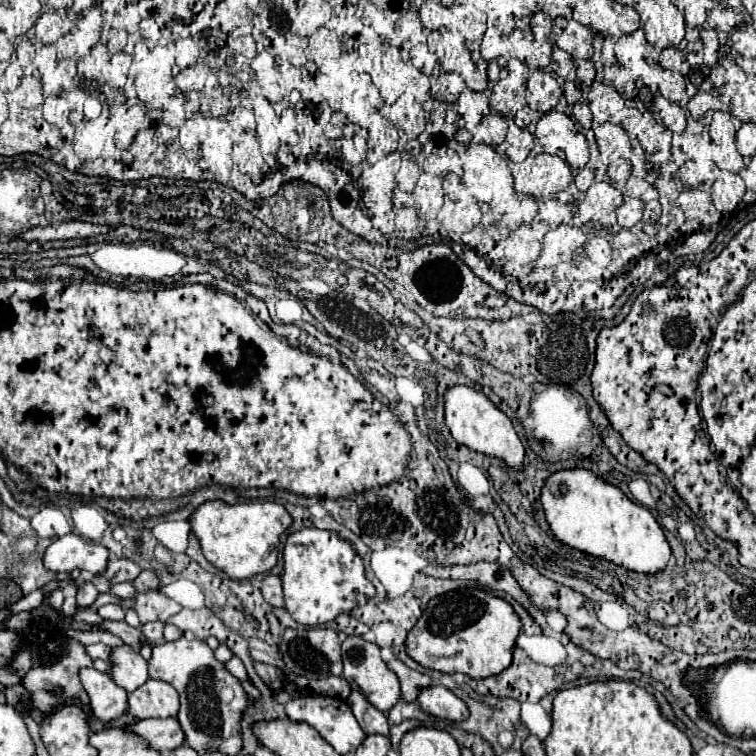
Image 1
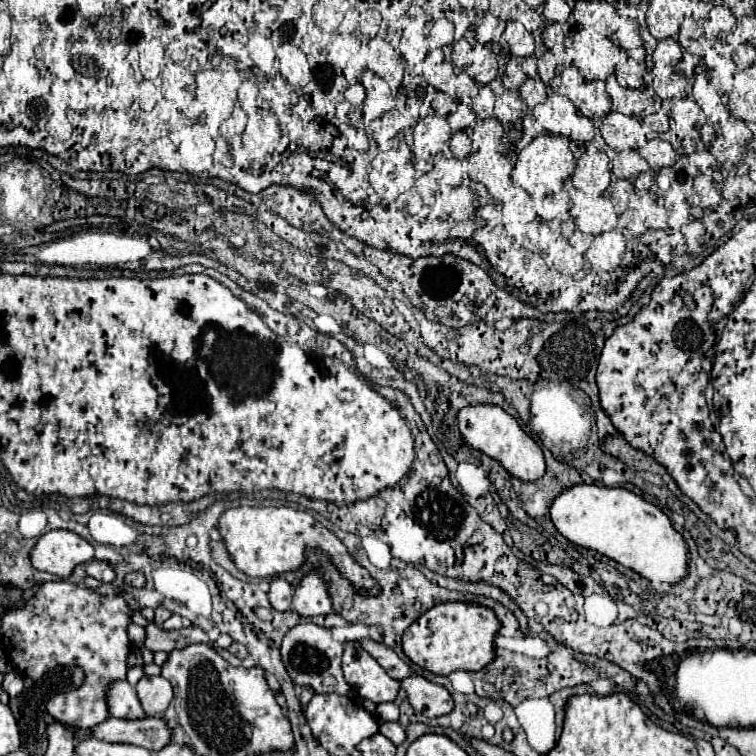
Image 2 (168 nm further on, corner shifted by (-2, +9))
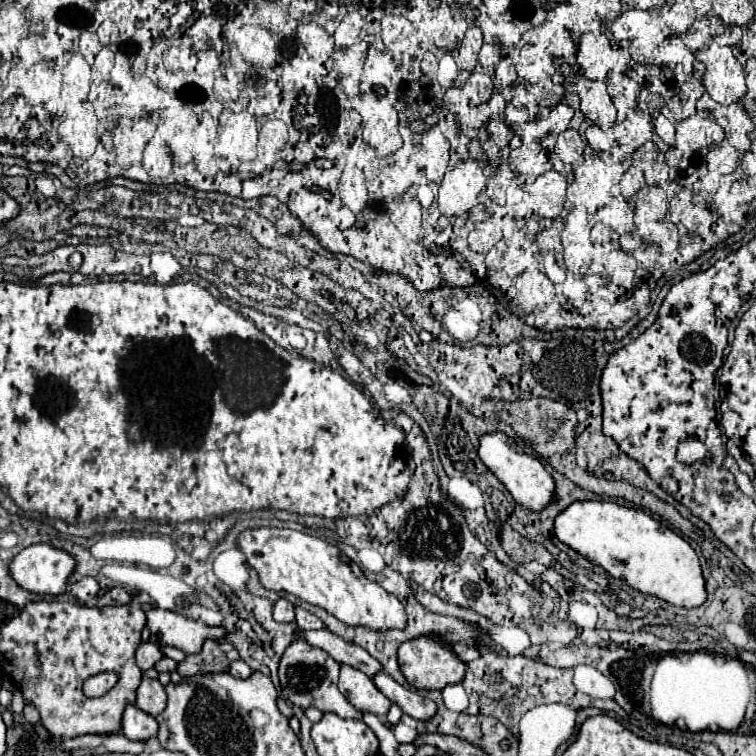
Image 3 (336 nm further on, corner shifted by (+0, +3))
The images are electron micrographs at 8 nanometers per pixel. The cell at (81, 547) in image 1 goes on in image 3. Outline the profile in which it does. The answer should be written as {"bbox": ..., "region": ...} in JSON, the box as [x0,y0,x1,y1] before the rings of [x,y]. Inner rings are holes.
{"bbox":[9,544,75,594],"region":[[[33,544],[23,548],[9,566],[15,582],[37,594],[63,594],[67,578],[75,570],[75,558],[51,544]]]}

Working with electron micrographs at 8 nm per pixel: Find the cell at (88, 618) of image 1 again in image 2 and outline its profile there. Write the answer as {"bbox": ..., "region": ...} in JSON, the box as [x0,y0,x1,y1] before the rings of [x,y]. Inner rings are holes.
{"bbox":[128,623,145,649],"region":[[[134,623],[128,626],[128,636],[134,647],[142,649],[144,647],[145,640],[145,628],[138,626]]]}

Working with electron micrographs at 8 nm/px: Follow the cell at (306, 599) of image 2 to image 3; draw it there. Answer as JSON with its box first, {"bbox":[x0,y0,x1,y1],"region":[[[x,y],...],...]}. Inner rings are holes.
{"bbox":[295,606,323,630],"region":[[[299,606],[295,608],[295,622],[303,630],[319,630],[319,628],[323,628],[321,618],[317,618],[313,612],[309,612],[305,608],[299,608]]]}

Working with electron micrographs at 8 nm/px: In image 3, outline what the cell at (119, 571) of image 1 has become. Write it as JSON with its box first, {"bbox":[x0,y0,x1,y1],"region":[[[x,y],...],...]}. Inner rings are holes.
{"bbox":[71,576,101,604],"region":[[[85,576],[83,580],[71,584],[73,596],[77,596],[77,600],[83,602],[83,604],[93,604],[93,600],[99,594],[99,590],[101,590],[101,586],[99,586],[99,582],[93,576]]]}

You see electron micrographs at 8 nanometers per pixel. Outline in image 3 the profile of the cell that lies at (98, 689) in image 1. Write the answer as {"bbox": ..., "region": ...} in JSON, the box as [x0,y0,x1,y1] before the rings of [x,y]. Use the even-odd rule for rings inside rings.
{"bbox":[121,704,157,740],"region":[[[127,704],[121,720],[121,732],[129,740],[149,740],[157,734],[157,720],[139,710],[135,704]]]}

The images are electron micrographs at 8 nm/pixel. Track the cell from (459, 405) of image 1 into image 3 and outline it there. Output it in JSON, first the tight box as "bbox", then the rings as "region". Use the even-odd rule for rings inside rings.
{"bbox":[479,432,555,510],"region":[[[487,432],[483,436],[479,436],[479,458],[481,462],[505,484],[505,488],[511,492],[511,496],[515,498],[517,504],[527,506],[531,510],[543,510],[547,504],[553,502],[553,492],[555,492],[555,482],[551,478],[551,474],[545,470],[545,466],[525,454],[515,440],[511,440],[505,432]]]}

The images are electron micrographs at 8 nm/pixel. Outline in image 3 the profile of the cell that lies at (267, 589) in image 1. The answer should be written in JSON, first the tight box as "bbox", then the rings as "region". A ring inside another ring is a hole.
{"bbox":[273,598,295,622],"region":[[[279,598],[273,604],[273,618],[277,622],[293,622],[295,620],[295,612],[293,612],[293,604],[287,598]]]}

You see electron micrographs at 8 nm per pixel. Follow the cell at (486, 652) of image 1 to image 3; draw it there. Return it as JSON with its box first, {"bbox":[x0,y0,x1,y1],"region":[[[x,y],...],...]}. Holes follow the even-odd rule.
{"bbox":[399,634,467,690],"region":[[[431,634],[403,642],[399,646],[399,666],[411,686],[425,690],[441,690],[449,684],[457,684],[467,672],[467,664],[463,664],[463,660],[455,656],[441,638],[431,638]]]}

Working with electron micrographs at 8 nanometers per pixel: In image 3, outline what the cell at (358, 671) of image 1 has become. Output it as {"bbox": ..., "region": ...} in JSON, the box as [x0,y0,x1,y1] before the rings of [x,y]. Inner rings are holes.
{"bbox":[339,664,391,718],"region":[[[349,664],[341,666],[339,690],[361,712],[371,712],[379,718],[385,718],[389,712],[391,700],[379,692],[373,678],[359,672],[357,668],[351,668]]]}

